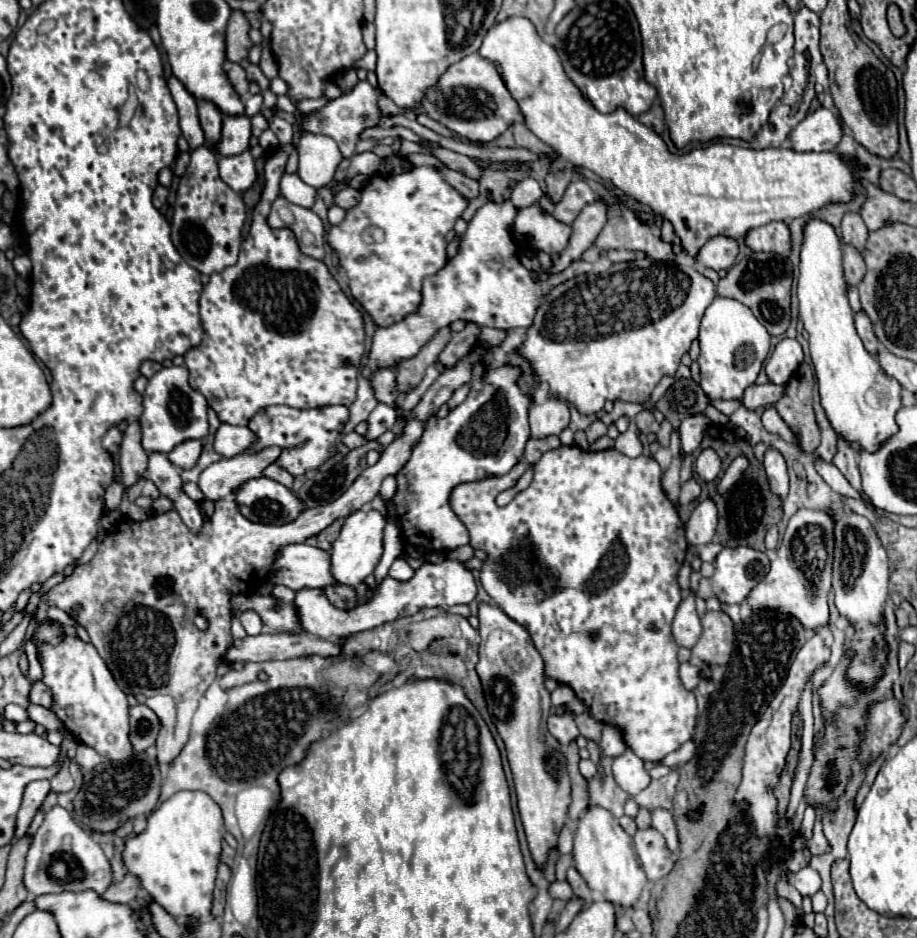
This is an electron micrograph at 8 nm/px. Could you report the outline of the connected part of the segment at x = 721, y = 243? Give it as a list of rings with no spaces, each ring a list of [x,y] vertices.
[[[719,234],[715,238],[711,238],[701,250],[699,250],[699,256],[697,260],[703,264],[703,266],[709,266],[713,270],[727,270],[729,266],[733,266],[735,258],[739,254],[739,242],[731,236],[725,236],[725,234]]]

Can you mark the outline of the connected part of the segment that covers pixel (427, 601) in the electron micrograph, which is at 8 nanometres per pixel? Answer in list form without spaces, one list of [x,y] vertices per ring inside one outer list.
[[[443,560],[441,564],[423,564],[415,576],[407,582],[399,582],[391,576],[385,576],[371,598],[351,610],[335,608],[321,588],[301,588],[295,594],[295,610],[299,616],[297,632],[315,634],[319,638],[333,638],[333,636],[349,636],[363,630],[377,628],[385,622],[393,622],[405,616],[413,616],[421,608],[445,608],[455,604],[469,604],[477,596],[477,584],[473,574],[463,566],[463,562]]]

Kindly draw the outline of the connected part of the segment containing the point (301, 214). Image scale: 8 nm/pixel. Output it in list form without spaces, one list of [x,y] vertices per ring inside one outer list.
[[[279,196],[271,206],[271,214],[267,222],[271,228],[291,228],[301,246],[301,252],[311,258],[323,260],[325,228],[323,228],[321,218],[313,210],[295,206],[287,202],[283,196]]]

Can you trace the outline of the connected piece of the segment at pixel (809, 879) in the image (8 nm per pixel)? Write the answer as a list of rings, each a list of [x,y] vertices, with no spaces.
[[[807,866],[793,874],[793,886],[799,890],[801,896],[813,896],[821,888],[821,878],[811,866]]]

